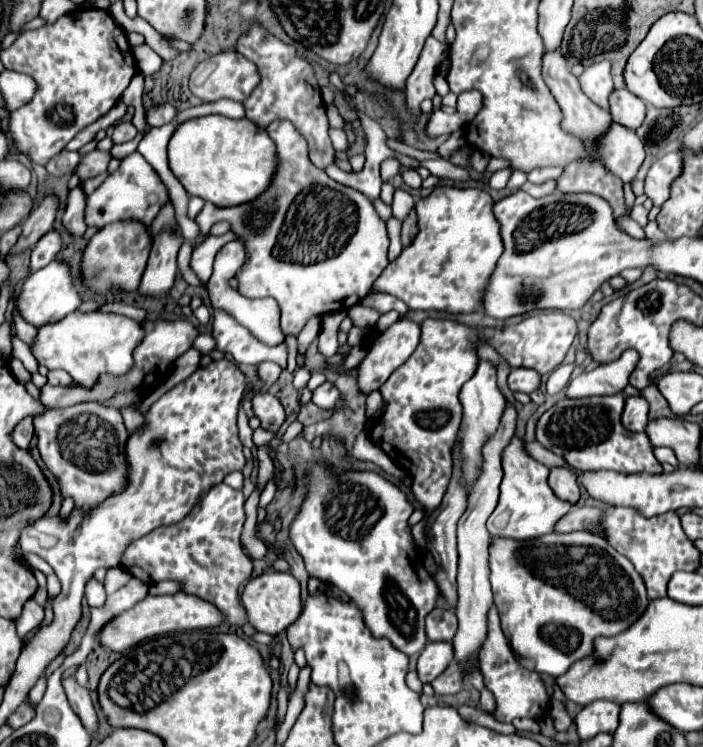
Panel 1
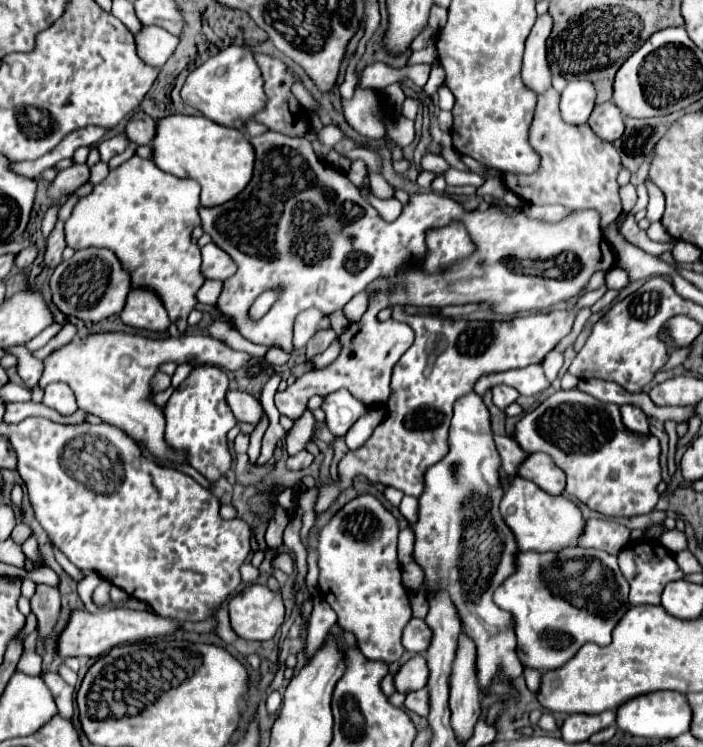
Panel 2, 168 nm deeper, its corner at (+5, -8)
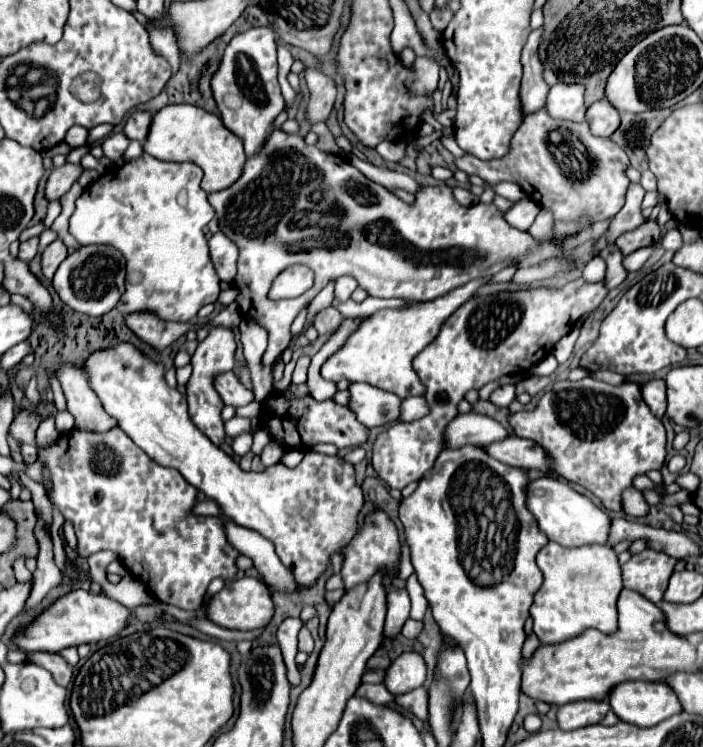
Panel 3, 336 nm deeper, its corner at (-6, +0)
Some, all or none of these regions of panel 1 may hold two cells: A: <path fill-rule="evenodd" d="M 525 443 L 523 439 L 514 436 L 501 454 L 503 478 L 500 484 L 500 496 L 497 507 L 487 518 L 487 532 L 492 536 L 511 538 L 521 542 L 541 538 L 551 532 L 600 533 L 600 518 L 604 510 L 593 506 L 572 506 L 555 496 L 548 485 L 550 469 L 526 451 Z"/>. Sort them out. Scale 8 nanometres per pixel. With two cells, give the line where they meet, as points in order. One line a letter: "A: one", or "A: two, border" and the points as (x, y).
A: two, border (572, 506), (556, 521), (553, 526), (554, 531)

